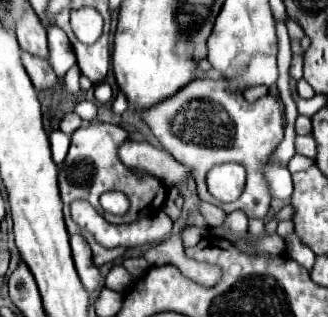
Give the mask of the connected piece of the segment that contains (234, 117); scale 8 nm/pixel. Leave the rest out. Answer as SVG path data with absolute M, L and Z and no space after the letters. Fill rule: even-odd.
M193 80L193 82L185 84L175 96L165 98L163 102L151 106L149 110L141 110L141 118L147 122L147 126L155 134L155 138L161 142L161 148L165 148L169 154L173 154L173 158L177 158L179 162L193 168L197 192L199 192L201 200L223 208L227 214L231 214L233 210L243 210L249 218L265 218L265 214L269 210L269 202L271 202L269 184L265 180L265 164L269 162L271 154L277 150L277 146L283 140L283 110L281 110L281 104L273 96L269 96L269 94L261 96L259 104L257 102L249 104L249 102L245 102L245 98L241 94L229 94L223 80ZM223 162L237 162L237 164L245 166L245 170L247 170L247 184L245 184L243 194L235 202L229 202L229 204L223 204L217 198L213 198L205 184L207 172L213 166L223 164Z

